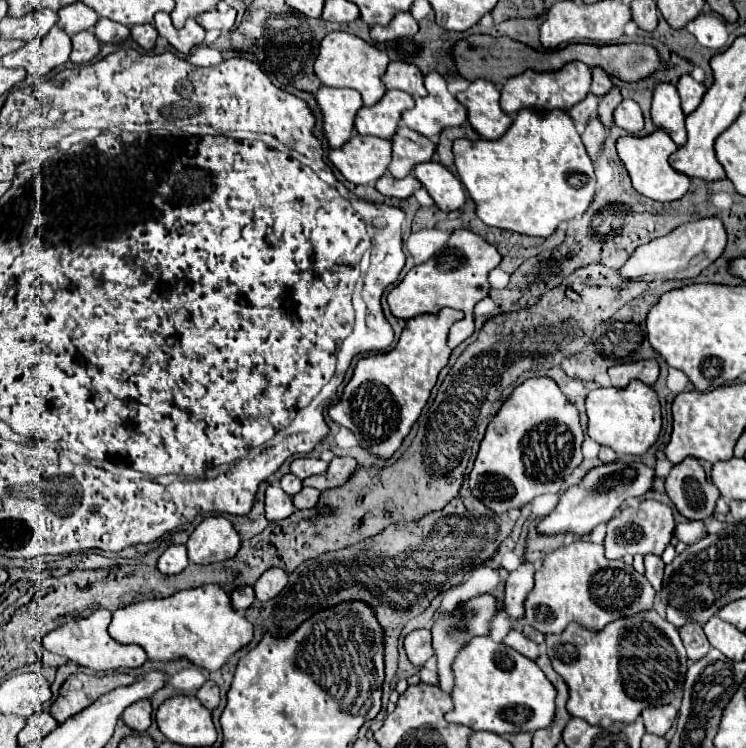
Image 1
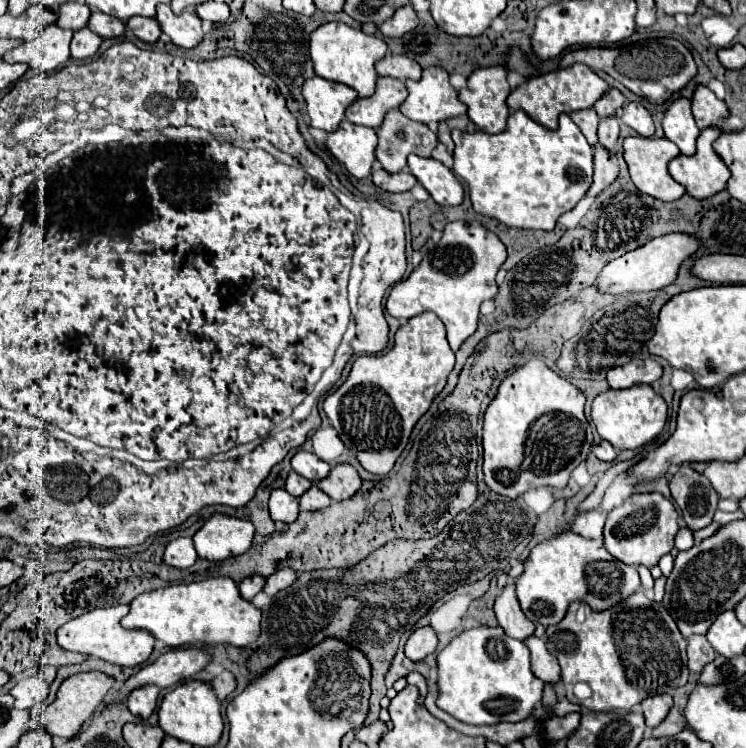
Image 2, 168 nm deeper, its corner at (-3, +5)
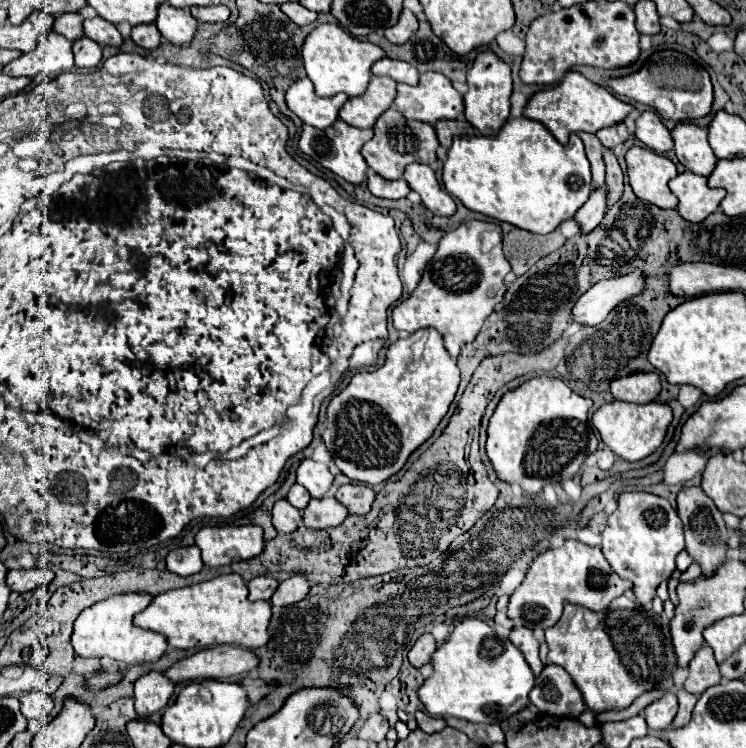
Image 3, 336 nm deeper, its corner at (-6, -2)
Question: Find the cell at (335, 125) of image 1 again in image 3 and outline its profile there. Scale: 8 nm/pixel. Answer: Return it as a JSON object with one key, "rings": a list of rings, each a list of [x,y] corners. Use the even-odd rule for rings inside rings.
{"rings":[[[309,78],[295,80],[287,92],[287,106],[309,126],[313,128],[329,128],[339,118],[341,106],[349,96],[337,94],[331,98],[321,98],[315,94],[313,82]]]}

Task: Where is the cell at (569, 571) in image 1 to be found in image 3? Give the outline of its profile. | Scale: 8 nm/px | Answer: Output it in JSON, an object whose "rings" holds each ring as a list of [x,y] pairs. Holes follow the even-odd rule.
{"rings":[[[567,540],[561,548],[553,548],[543,552],[527,570],[525,580],[521,586],[511,594],[507,614],[509,618],[525,628],[549,628],[557,624],[563,614],[563,606],[579,604],[589,610],[601,612],[605,610],[615,598],[631,590],[633,584],[623,580],[605,560],[599,546],[587,546],[579,540]]]}

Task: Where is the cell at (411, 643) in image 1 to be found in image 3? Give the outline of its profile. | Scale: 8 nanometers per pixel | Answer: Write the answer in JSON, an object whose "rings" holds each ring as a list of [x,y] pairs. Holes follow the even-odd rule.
{"rings":[[[423,634],[419,636],[419,640],[415,642],[415,646],[411,648],[409,652],[409,662],[415,666],[415,668],[421,668],[423,664],[427,664],[433,656],[433,652],[437,650],[437,644],[435,644],[435,638],[431,634]]]}

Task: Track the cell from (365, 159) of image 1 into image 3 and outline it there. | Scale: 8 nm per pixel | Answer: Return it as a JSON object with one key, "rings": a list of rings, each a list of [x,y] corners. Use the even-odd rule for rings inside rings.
{"rings":[[[337,120],[331,128],[327,130],[317,130],[311,126],[303,128],[303,134],[299,138],[299,150],[303,150],[307,156],[315,158],[321,162],[321,166],[329,168],[331,172],[335,172],[337,176],[345,178],[351,184],[361,184],[367,180],[367,164],[365,158],[361,156],[361,148],[365,146],[367,140],[373,138],[371,130],[361,130],[361,128],[353,128],[349,124],[345,124],[343,120]]]}

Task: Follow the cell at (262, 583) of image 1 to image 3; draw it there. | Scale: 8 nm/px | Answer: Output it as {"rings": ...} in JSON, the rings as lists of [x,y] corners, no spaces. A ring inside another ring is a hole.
{"rings":[[[293,576],[285,582],[281,582],[275,590],[275,594],[271,596],[271,604],[273,606],[287,606],[287,604],[295,604],[299,600],[305,598],[305,594],[309,592],[309,584],[303,576]]]}

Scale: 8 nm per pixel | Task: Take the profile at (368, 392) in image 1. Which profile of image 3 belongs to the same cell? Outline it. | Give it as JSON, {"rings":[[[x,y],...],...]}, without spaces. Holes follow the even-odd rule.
{"rings":[[[435,328],[417,330],[415,334],[409,334],[393,342],[387,350],[385,364],[373,372],[367,370],[357,372],[351,378],[351,382],[337,396],[333,396],[327,408],[329,426],[323,432],[323,442],[329,448],[337,468],[351,480],[365,482],[371,486],[389,480],[403,468],[409,454],[433,434],[441,418],[447,414],[449,404],[457,394],[457,386],[459,386],[459,368],[445,350],[441,334]],[[415,346],[419,346],[421,351],[419,357],[414,354]]]}

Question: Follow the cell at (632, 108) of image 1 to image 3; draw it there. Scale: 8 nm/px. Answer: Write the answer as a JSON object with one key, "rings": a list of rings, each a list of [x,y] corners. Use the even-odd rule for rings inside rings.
{"rings":[[[647,110],[637,118],[637,128],[635,128],[635,136],[653,152],[667,152],[673,148],[673,140],[669,130],[665,128],[665,124],[661,122],[661,118],[657,116],[657,112]]]}

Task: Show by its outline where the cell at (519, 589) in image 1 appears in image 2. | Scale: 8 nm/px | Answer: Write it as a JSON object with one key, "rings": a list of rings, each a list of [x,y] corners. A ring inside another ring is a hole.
{"rings":[[[512,583],[506,585],[506,589],[498,595],[494,611],[496,611],[498,623],[506,635],[520,639],[520,641],[534,635],[534,623],[530,619],[526,619],[526,615],[522,613],[518,599],[514,597],[514,585]]]}

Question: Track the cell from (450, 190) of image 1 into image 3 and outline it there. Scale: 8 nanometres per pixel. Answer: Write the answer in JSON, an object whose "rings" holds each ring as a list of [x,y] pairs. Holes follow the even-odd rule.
{"rings":[[[409,164],[405,168],[405,176],[403,176],[409,184],[411,190],[415,190],[423,204],[439,216],[453,216],[455,212],[455,202],[453,198],[441,188],[441,184],[435,178],[435,172],[431,170],[431,166],[427,164]]]}

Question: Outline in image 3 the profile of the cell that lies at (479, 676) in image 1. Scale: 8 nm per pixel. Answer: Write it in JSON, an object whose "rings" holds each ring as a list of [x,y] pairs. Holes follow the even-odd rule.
{"rings":[[[465,618],[459,622],[449,640],[435,650],[431,662],[433,676],[419,690],[419,698],[431,716],[455,716],[473,724],[503,724],[529,706],[529,690],[535,684],[533,670],[521,650],[507,638],[499,638],[483,620]]]}

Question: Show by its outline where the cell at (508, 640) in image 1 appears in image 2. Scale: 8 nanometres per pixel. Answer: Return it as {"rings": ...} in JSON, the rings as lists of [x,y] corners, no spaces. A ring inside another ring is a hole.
{"rings":[[[528,637],[524,641],[532,653],[532,671],[538,679],[542,679],[546,685],[558,685],[560,683],[560,665],[558,659],[548,653],[546,645],[538,637]]]}

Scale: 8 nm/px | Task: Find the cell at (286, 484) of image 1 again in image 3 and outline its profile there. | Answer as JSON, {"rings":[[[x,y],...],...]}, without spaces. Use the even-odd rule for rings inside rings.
{"rings":[[[293,484],[291,490],[289,490],[289,494],[287,494],[287,500],[289,500],[295,508],[303,510],[303,508],[309,504],[311,496],[309,496],[309,492],[307,492],[305,486],[301,486],[301,484]]]}

